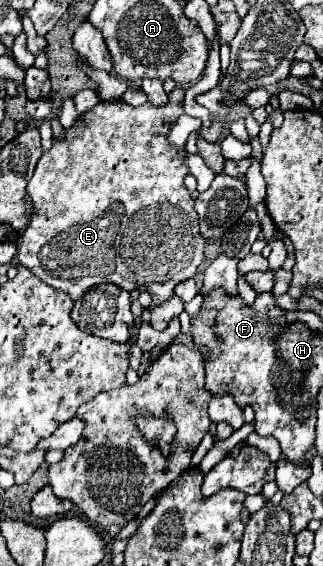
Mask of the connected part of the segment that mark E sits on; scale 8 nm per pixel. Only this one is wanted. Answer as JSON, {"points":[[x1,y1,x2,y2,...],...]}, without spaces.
{"points":[[176,86,172,92,170,92,170,102,166,106,138,106,138,108,132,108,128,106,126,102,122,100,112,100,112,102,100,102,96,104,90,112,82,114,72,128,66,130,64,134,64,140,54,140,52,144,52,150,50,152,44,152,36,170,34,170,34,176,30,178,28,182,28,194,32,196,32,202,34,202,34,214,32,214,32,220,28,224,28,228,24,230,24,244,22,244,22,236,20,236,20,242,18,242,18,254,16,254,16,260,18,264,26,266,32,274,36,274,40,280,44,280,46,284,50,284,52,288,56,290,62,290,66,292,70,298,80,298,80,294,84,294,88,288,96,286,96,284,102,284,102,282,112,282,128,292,132,290,144,290,152,296,154,304,162,304,166,302,168,298,174,296,174,288,188,280,188,278,194,278,198,266,202,264,202,256,204,256,204,236,200,234,200,224,198,224,198,214,194,210,194,198,190,196,188,188,184,186,184,176,188,174,188,168,184,164,184,156,178,154,176,150,172,150,166,142,166,134,172,126,172,122,182,114,180,110,180,102,184,98,184,86]]}

